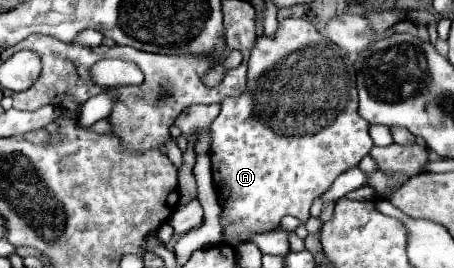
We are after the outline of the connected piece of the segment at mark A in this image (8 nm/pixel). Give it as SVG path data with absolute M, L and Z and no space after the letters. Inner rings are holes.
M289 18L279 22L273 38L259 36L249 58L247 90L239 98L225 98L211 126L211 170L223 208L223 242L233 244L255 232L269 232L287 214L305 222L313 200L325 194L341 172L357 166L373 148L367 128L369 122L357 114L355 68L351 60L343 50L339 54L339 46L327 42L309 20ZM279 124L299 124L299 134L283 134Z

